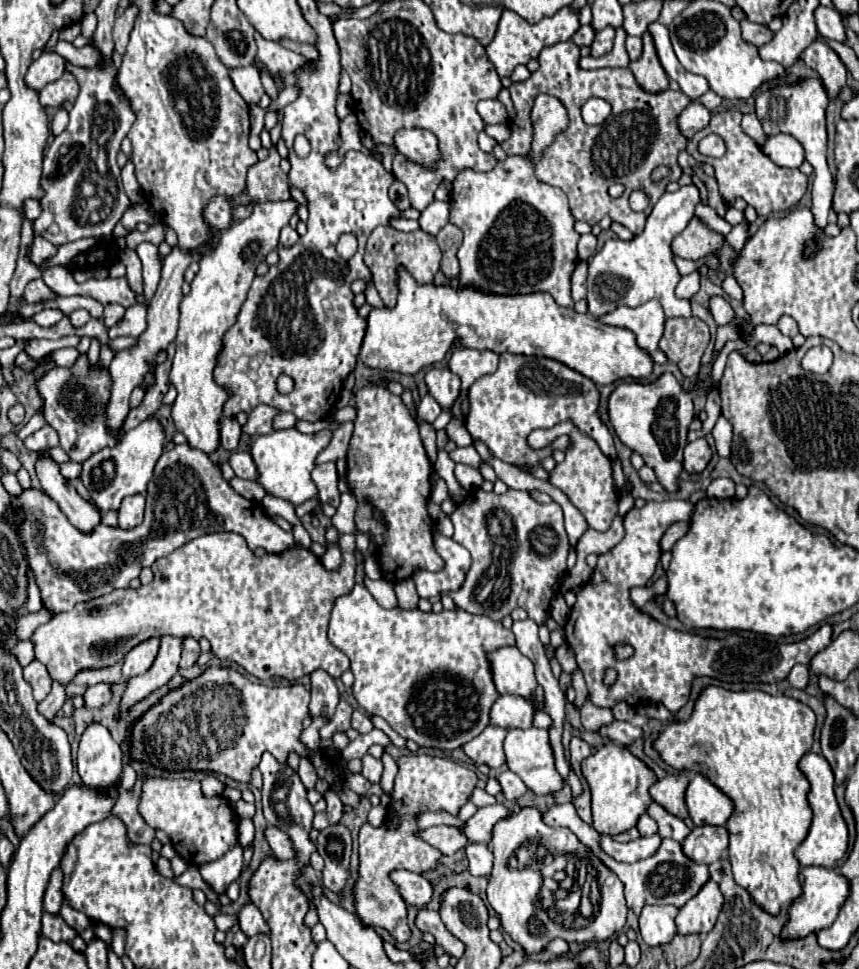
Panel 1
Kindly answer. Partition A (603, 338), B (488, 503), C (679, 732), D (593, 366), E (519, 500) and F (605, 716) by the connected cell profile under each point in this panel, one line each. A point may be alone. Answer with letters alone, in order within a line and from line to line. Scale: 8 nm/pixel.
A D
B E
C
F

